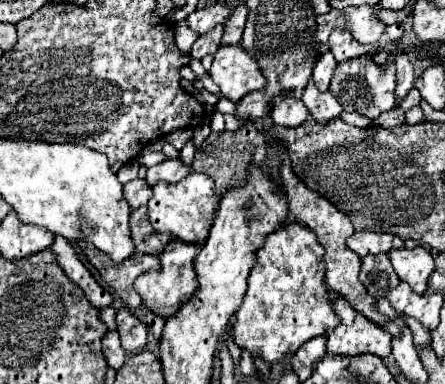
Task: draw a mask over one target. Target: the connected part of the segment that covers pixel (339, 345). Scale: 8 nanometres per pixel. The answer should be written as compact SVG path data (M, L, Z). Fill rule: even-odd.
M338 298L334 310L342 322L326 332L328 354L358 356L370 352L384 358L392 352L390 332L386 332L382 326L376 326L366 316L356 312L348 300Z

